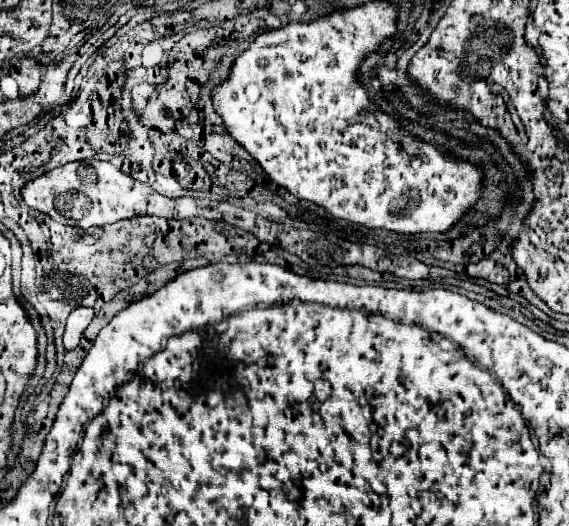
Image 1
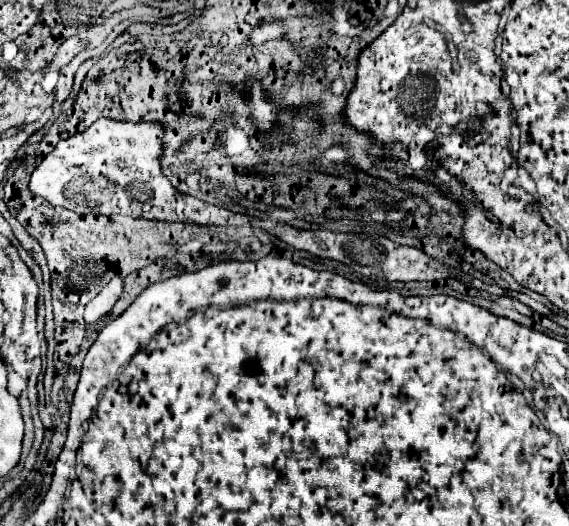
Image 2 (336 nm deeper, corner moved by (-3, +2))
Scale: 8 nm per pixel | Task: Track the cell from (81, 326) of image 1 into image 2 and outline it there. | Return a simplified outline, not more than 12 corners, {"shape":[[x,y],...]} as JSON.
{"shape":[[114,277],[88,305],[90,325],[110,313],[122,293],[122,279]]}

